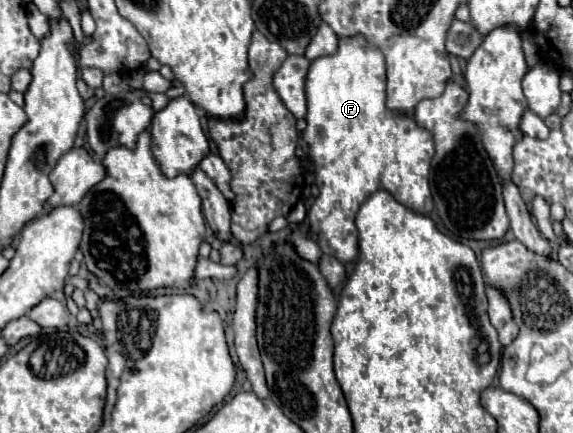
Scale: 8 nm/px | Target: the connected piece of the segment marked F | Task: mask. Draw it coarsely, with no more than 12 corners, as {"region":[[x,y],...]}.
{"region":[[363,37],[307,75],[307,217],[359,255],[355,215],[385,189],[429,215],[431,133],[385,107]]}

